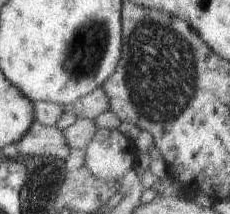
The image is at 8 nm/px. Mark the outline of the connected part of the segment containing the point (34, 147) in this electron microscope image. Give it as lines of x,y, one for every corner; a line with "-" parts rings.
36,121
32,122
28,132
16,142
20,156
42,157
50,156
62,162
71,153
64,134
56,126
42,126

